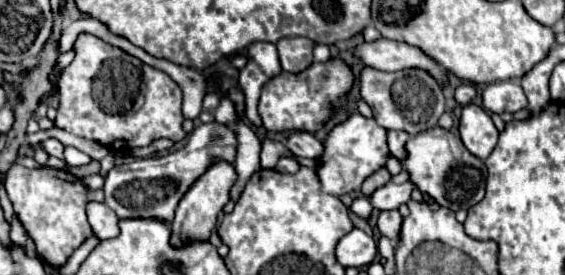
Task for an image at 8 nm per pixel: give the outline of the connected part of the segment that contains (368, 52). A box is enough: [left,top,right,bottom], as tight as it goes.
[354,39,444,83]

